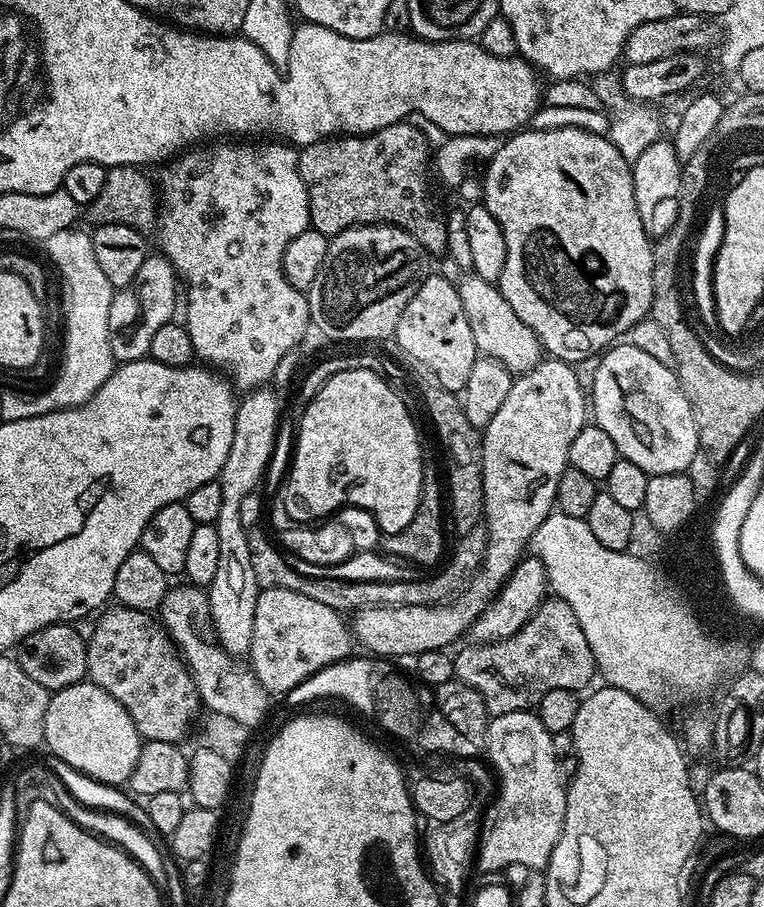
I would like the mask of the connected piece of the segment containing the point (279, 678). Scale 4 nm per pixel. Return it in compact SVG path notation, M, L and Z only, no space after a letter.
M265 588L254 614L254 634L247 659L252 673L270 694L286 694L318 670L353 655L354 633L345 617L323 602L285 588Z

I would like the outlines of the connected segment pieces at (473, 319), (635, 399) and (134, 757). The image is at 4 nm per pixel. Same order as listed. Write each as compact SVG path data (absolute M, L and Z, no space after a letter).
M464 274L458 280L462 310L466 310L466 318L470 322L470 330L474 330L474 342L477 353L502 362L513 374L529 372L542 359L540 340L514 310L510 310L510 302L502 298L496 284L486 282L474 274Z
M620 342L601 355L601 366L595 375L594 388L590 391L590 412L594 423L610 434L617 453L623 459L634 462L634 466L649 476L687 473L696 456L698 460L698 426L694 426L690 402L686 402L686 394L682 394L675 371L669 365L658 362L658 358L650 358L650 354L638 350L638 346Z
M81 682L74 686L66 686L49 695L44 723L44 744L49 748L47 751L51 755L74 766L74 770L103 784L127 785L130 774L134 770L134 762L138 762L141 743L140 731L134 726L130 714L126 714L122 702L110 698L110 694L106 694L106 690L102 690L97 684Z

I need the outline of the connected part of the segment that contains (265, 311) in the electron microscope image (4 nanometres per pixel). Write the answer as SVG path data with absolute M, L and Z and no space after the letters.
M236 142L240 144L216 144L213 148L200 148L204 146L196 146L191 150L185 150L180 153L179 156L175 157L163 169L164 173L160 176L160 184L158 180L158 219L156 221L156 230L154 233L154 239L160 243L159 251L162 253L165 258L172 263L172 268L176 271L177 277L182 281L182 288L188 291L188 305L183 305L182 308L182 316L184 312L184 317L182 317L182 323L185 328L188 329L188 333L190 334L190 342L194 342L194 350L196 351L196 360L203 362L205 365L211 366L213 369L219 370L221 373L226 374L227 379L231 381L233 385L237 389L244 388L243 390L251 390L254 388L258 388L264 385L267 385L269 381L271 381L272 375L274 374L274 370L277 369L278 362L281 361L283 357L290 350L294 350L295 348L300 348L302 342L300 339L303 338L304 335L307 334L308 328L310 332L310 317L308 314L308 297L305 293L299 292L294 286L290 286L290 282L286 282L286 274L282 270L282 254L286 254L286 246L290 246L290 242L294 242L294 238L298 238L298 234L302 234L307 228L310 226L310 221L308 218L308 191L306 190L306 186L302 182L302 174L300 173L300 153L297 151L293 145L287 142L268 142L272 144L260 144L264 142L256 142L253 148L247 148L244 145L244 142Z

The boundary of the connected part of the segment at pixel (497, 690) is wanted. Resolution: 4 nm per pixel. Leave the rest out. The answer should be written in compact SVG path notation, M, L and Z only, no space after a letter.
M559 598L544 599L518 634L496 644L472 642L467 646L452 656L452 670L455 679L482 694L489 717L531 709L550 690L587 689L592 675L598 672L596 655L586 642L586 634L582 634L578 614Z

